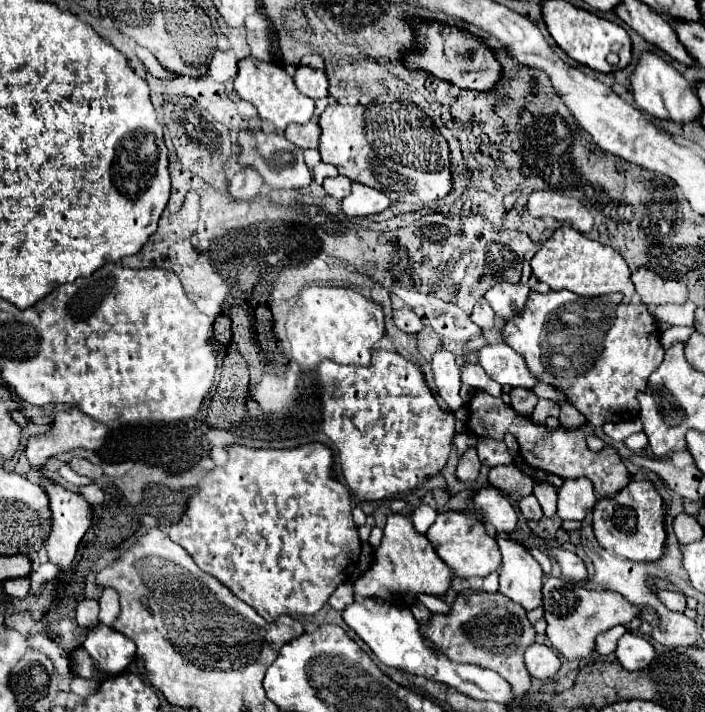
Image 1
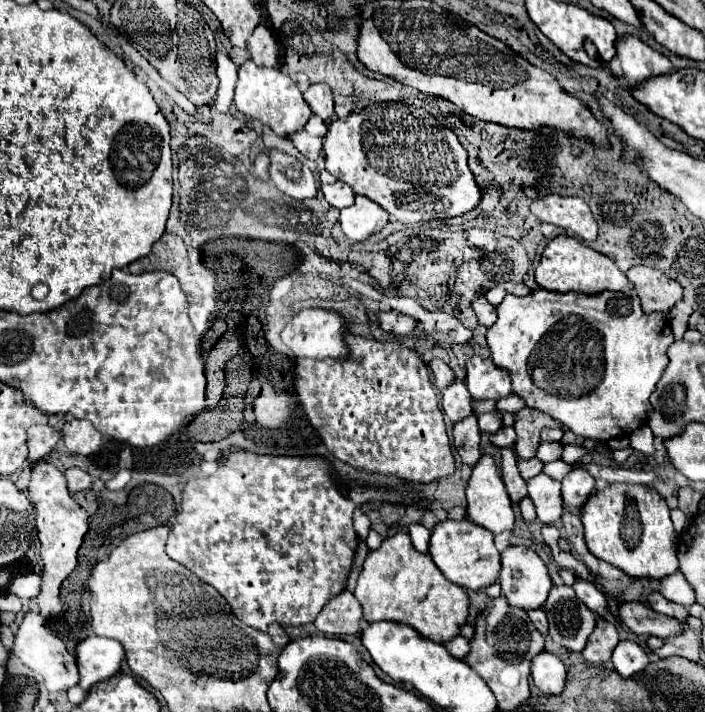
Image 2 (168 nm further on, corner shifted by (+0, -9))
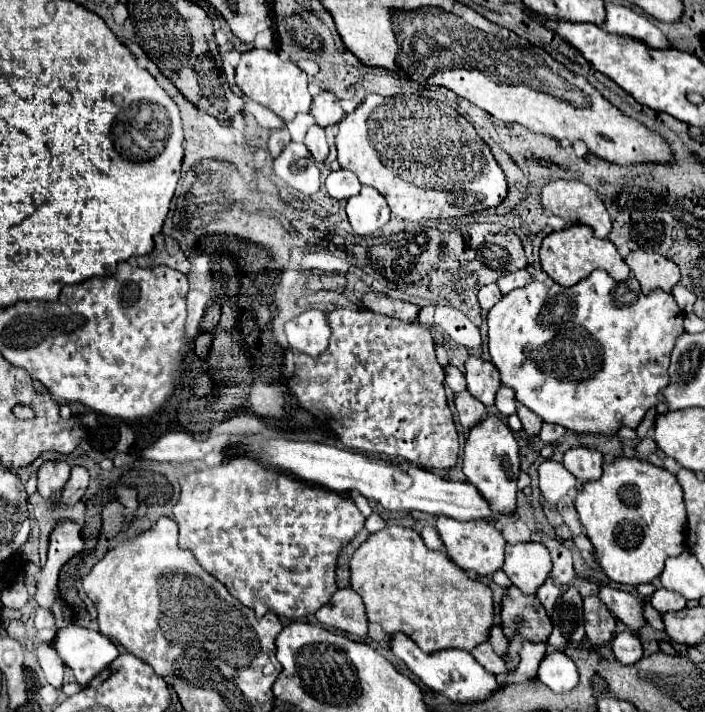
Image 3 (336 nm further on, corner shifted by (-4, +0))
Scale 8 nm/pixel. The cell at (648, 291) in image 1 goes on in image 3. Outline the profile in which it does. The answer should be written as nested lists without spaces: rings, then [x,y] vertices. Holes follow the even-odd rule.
[[[639,250],[639,252],[631,252],[625,258],[625,262],[631,268],[633,276],[639,280],[643,294],[649,294],[655,288],[671,292],[681,278],[677,264],[659,254],[647,254]]]

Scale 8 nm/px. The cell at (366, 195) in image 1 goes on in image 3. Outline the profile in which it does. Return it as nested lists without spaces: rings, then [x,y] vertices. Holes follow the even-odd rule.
[[[363,186],[357,196],[347,200],[345,210],[353,232],[359,236],[369,236],[389,222],[389,206],[375,188]]]

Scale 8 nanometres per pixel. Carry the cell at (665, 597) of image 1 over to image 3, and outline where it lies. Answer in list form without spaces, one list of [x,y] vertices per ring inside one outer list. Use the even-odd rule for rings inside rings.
[[[659,588],[651,596],[651,604],[659,612],[675,612],[675,610],[683,610],[685,604],[687,604],[687,600],[681,594],[677,594],[677,592]]]

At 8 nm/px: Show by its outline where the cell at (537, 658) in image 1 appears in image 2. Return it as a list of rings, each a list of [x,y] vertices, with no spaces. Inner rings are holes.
[[[539,653],[537,657],[533,657],[533,663],[531,663],[531,677],[533,677],[533,683],[547,695],[559,695],[563,693],[563,687],[565,687],[565,665],[563,661],[553,655],[553,653]]]

